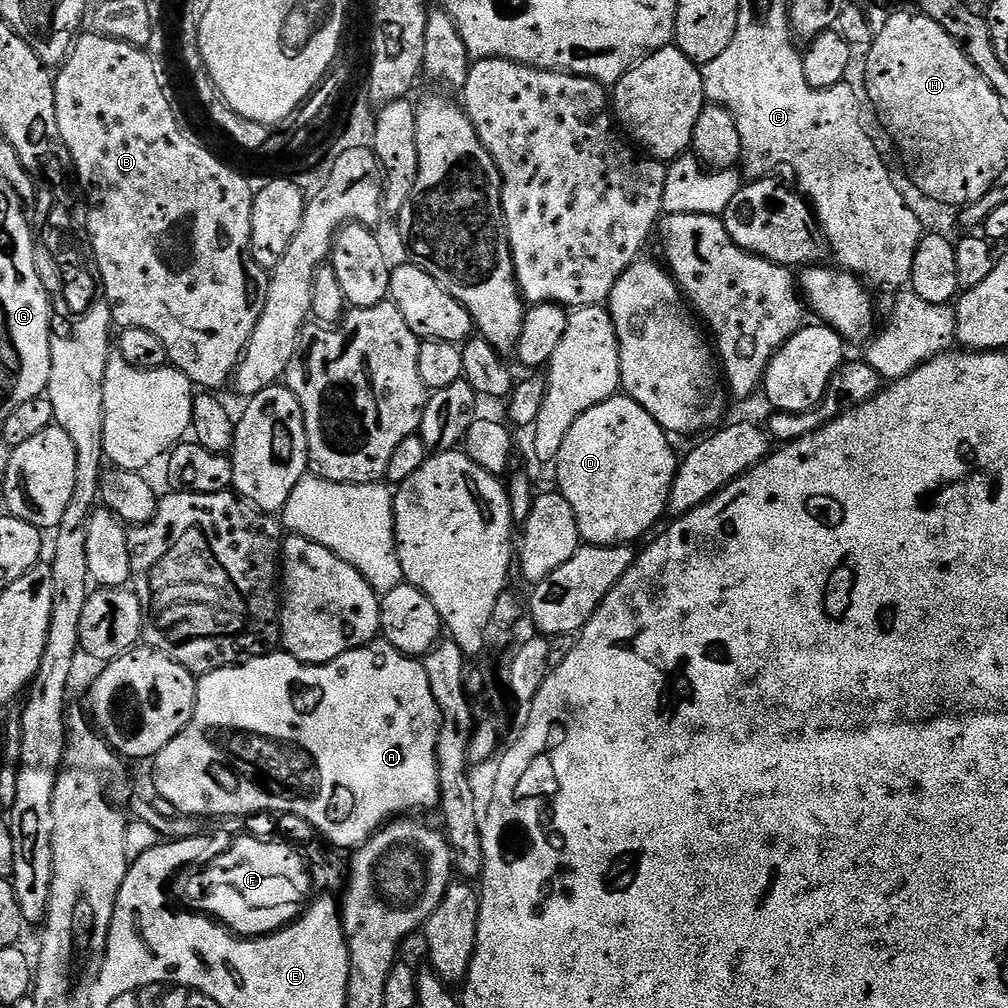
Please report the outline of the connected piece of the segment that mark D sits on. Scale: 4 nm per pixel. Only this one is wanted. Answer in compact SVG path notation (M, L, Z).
M623 394L611 396L606 402L586 410L582 414L582 418L578 418L578 422L574 422L574 426L570 426L570 434L566 434L566 442L562 442L562 450L556 455L554 461L554 469L556 468L555 487L564 495L566 502L570 502L570 510L574 510L574 518L578 522L580 538L585 545L598 548L635 545L637 543L635 540L642 539L663 518L664 512L666 516L670 508L672 483L678 467L678 452L676 456L676 452L672 449L672 444L668 440L671 440L669 433L665 432L658 422L654 422L654 418L650 414L646 414L646 410L642 410L642 406L638 406L638 402L634 402Z

